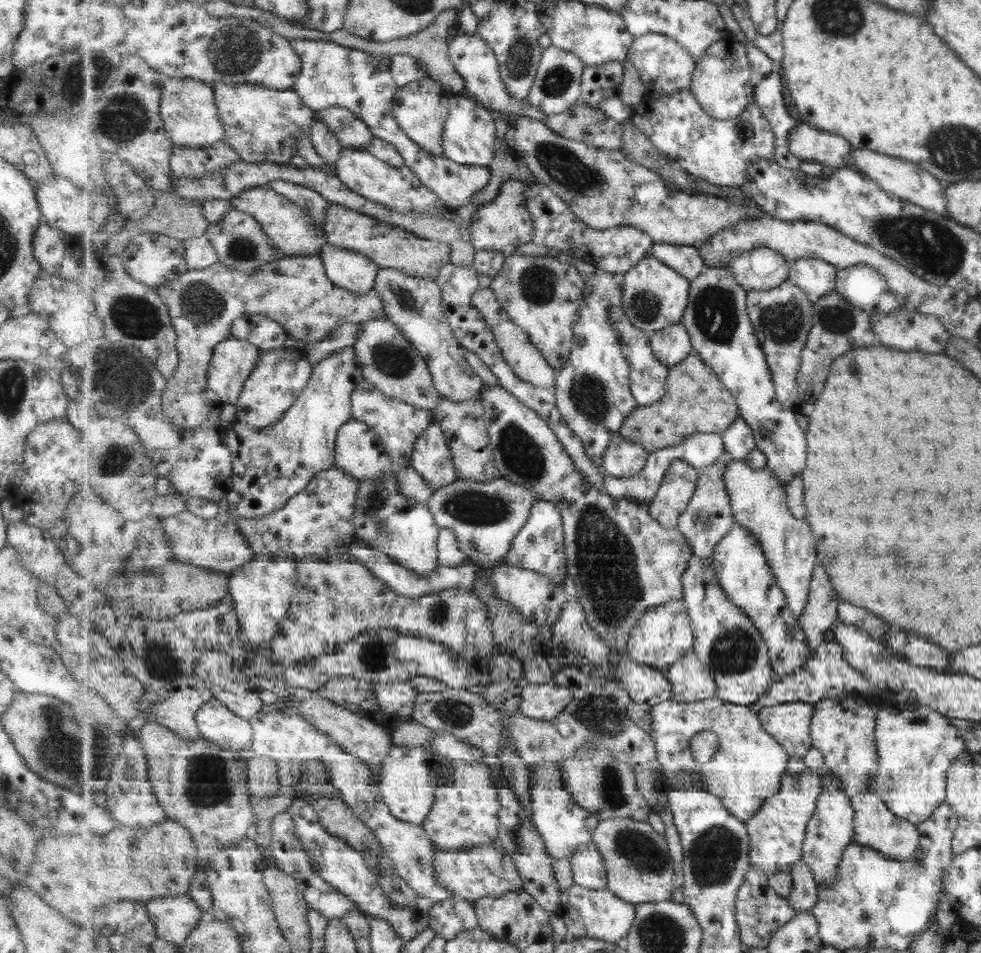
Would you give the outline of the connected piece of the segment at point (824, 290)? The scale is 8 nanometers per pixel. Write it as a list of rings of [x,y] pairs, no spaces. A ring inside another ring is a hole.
[[[801,258],[790,262],[788,280],[809,293],[813,301],[817,301],[827,294],[837,293],[839,270],[833,263],[819,258]]]

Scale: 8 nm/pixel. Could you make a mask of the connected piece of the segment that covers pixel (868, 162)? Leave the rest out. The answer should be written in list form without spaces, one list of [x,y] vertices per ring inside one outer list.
[[[854,148],[852,155],[856,170],[869,175],[869,178],[872,178],[881,190],[887,191],[897,198],[905,199],[907,202],[916,203],[917,206],[931,210],[941,217],[947,217],[943,188],[939,186],[937,179],[928,171],[923,170],[914,162],[865,148]]]

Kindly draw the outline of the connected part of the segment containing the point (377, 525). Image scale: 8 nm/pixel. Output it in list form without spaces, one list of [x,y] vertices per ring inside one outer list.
[[[396,472],[360,481],[353,524],[356,527],[356,543],[391,554],[417,574],[430,576],[440,562],[438,538],[442,528],[426,503],[411,502],[409,497],[400,493]]]

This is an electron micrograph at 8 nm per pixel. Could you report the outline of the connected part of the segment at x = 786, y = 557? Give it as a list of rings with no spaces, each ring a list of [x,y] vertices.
[[[745,459],[731,460],[724,474],[724,481],[731,498],[735,523],[748,528],[760,539],[778,585],[788,598],[789,608],[792,608],[797,618],[803,617],[811,593],[814,570],[819,563],[817,540],[811,526],[792,513],[788,505],[786,485],[768,466],[755,469]]]

